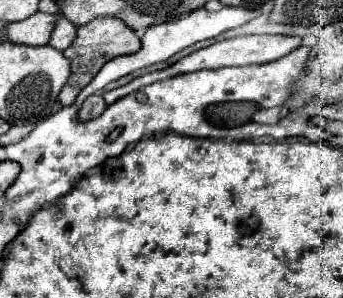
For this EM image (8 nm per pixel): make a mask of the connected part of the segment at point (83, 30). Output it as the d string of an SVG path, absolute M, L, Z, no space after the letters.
M97 17L95 21L87 23L87 25L81 25L77 29L77 37L73 41L73 45L69 45L63 55L71 61L71 75L69 75L69 81L67 85L61 89L59 93L59 103L63 107L69 107L75 97L79 95L79 91L91 83L91 79L97 75L97 71L107 63L111 61L113 57L117 55L131 55L131 53L137 53L141 49L141 41L139 37L127 29L127 25L123 25L123 21L119 19L113 19L113 17Z

